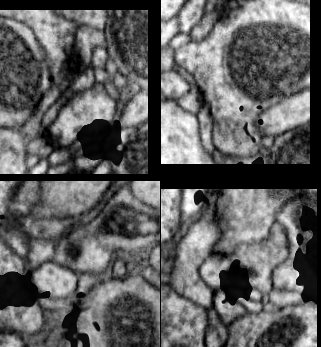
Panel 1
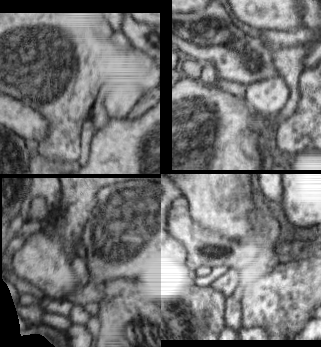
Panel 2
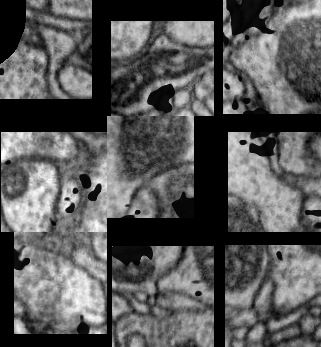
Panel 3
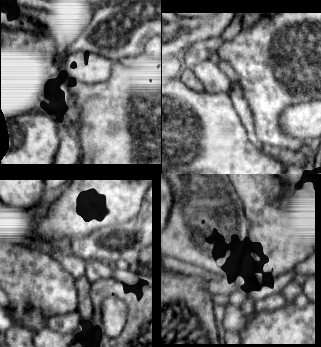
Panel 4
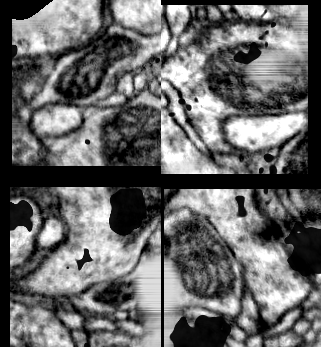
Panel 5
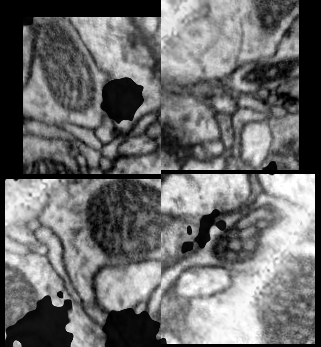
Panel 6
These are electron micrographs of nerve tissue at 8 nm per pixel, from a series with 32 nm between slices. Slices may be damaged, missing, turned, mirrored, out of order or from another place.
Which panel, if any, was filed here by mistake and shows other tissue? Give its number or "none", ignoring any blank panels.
none

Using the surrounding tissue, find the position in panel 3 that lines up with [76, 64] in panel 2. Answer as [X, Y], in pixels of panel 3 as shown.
[280, 59]

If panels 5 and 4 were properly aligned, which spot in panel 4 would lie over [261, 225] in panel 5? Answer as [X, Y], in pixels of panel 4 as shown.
[279, 187]

